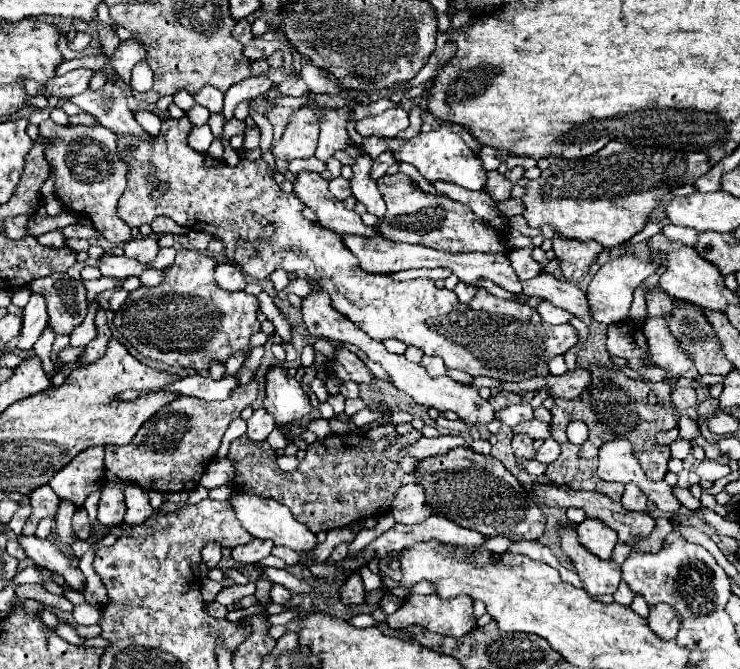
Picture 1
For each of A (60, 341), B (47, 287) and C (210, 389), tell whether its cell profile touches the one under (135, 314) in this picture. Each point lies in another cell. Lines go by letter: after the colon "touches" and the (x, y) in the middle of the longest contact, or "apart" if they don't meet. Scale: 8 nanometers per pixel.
A: apart
B: apart
C: touches (199, 372)

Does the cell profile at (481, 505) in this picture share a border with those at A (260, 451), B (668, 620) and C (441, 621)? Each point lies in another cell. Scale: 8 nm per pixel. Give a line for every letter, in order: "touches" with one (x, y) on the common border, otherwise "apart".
A: touches (414, 471)
B: apart
C: apart

